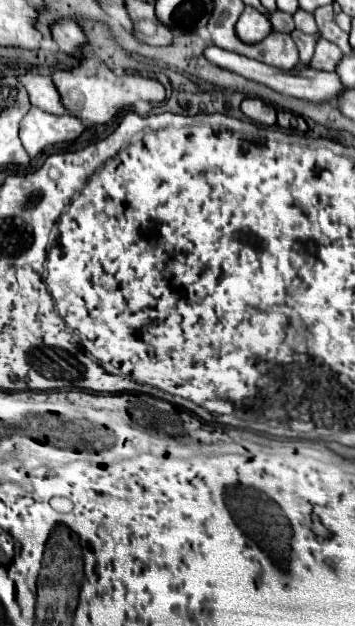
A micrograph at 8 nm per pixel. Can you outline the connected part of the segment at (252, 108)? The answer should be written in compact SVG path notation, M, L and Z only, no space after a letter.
M257 97L255 99L245 99L241 103L241 111L249 119L253 119L253 121L257 121L261 125L275 125L277 123L277 111L275 111L275 107L269 105L269 103L265 103L263 99L257 99Z

